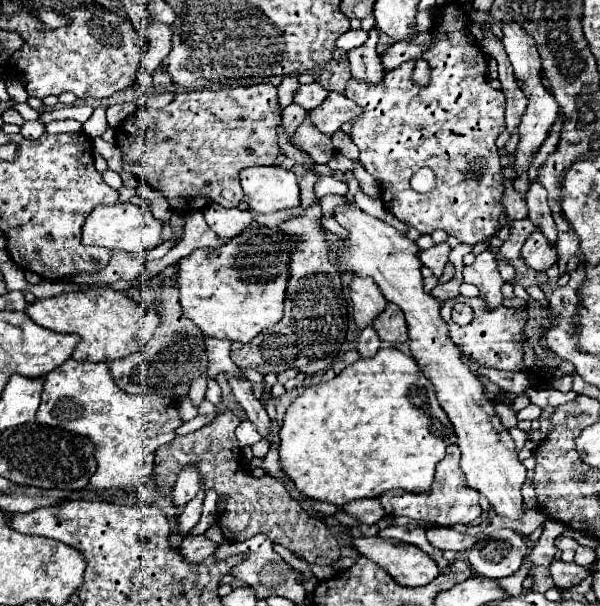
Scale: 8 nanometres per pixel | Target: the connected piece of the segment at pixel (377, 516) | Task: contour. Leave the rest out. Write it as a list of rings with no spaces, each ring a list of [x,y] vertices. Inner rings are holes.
[[[367,498],[367,500],[359,500],[359,502],[347,502],[347,506],[343,506],[343,510],[349,516],[353,516],[359,524],[367,524],[367,526],[377,524],[385,516],[385,512],[383,512],[383,508],[381,508],[377,498]]]

